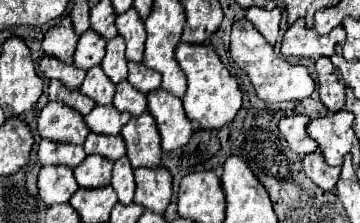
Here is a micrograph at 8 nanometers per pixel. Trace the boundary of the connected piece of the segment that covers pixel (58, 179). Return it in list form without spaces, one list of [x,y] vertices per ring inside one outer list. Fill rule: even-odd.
[[[43,167],[39,173],[39,197],[45,205],[65,203],[77,189],[79,185],[69,167]]]

